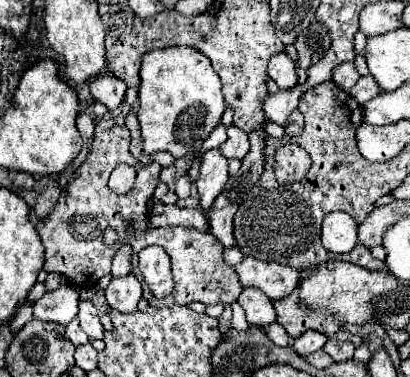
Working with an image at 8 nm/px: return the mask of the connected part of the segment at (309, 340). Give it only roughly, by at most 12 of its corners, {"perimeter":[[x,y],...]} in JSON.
{"perimeter":[[306,331],[292,341],[298,355],[308,357],[322,349],[328,337]]}

